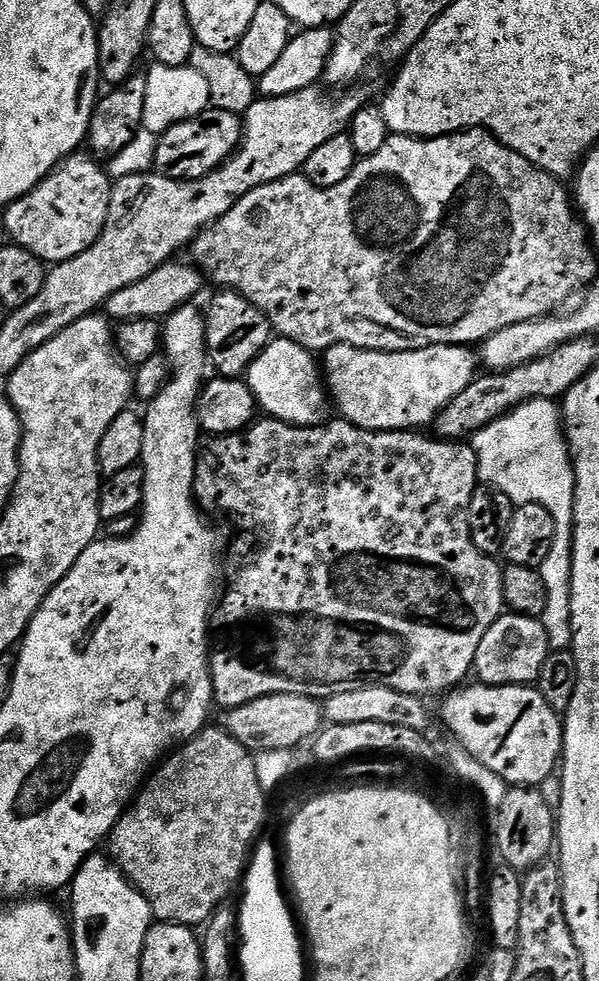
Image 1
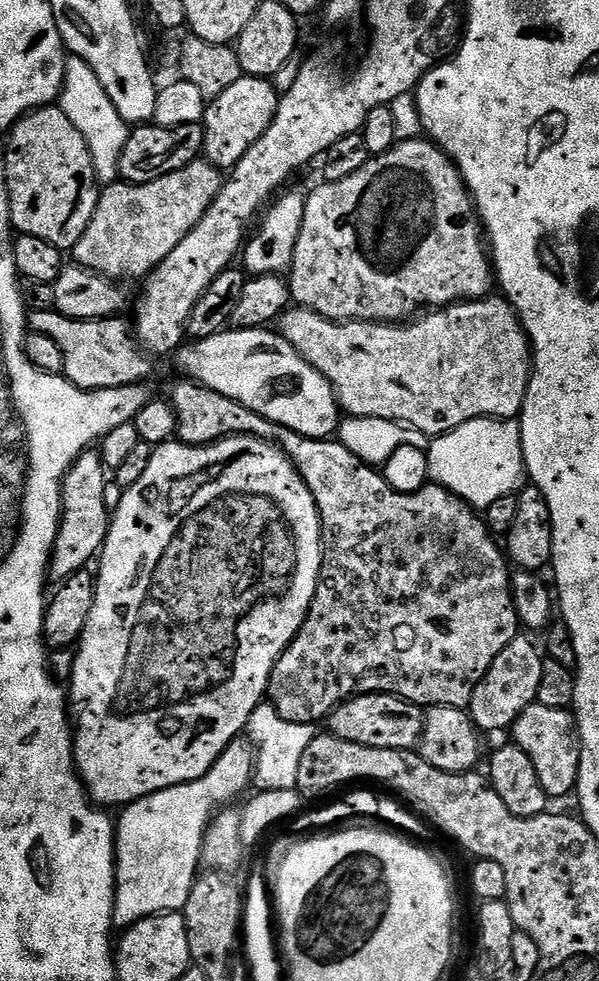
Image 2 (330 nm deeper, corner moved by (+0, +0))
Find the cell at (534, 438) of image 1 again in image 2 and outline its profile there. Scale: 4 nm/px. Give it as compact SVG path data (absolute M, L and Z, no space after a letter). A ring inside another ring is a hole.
M483 416L468 420L449 432L435 437L426 449L428 474L435 483L447 488L473 509L491 509L500 500L519 493L525 487L524 455L520 445L519 419L497 420Z

